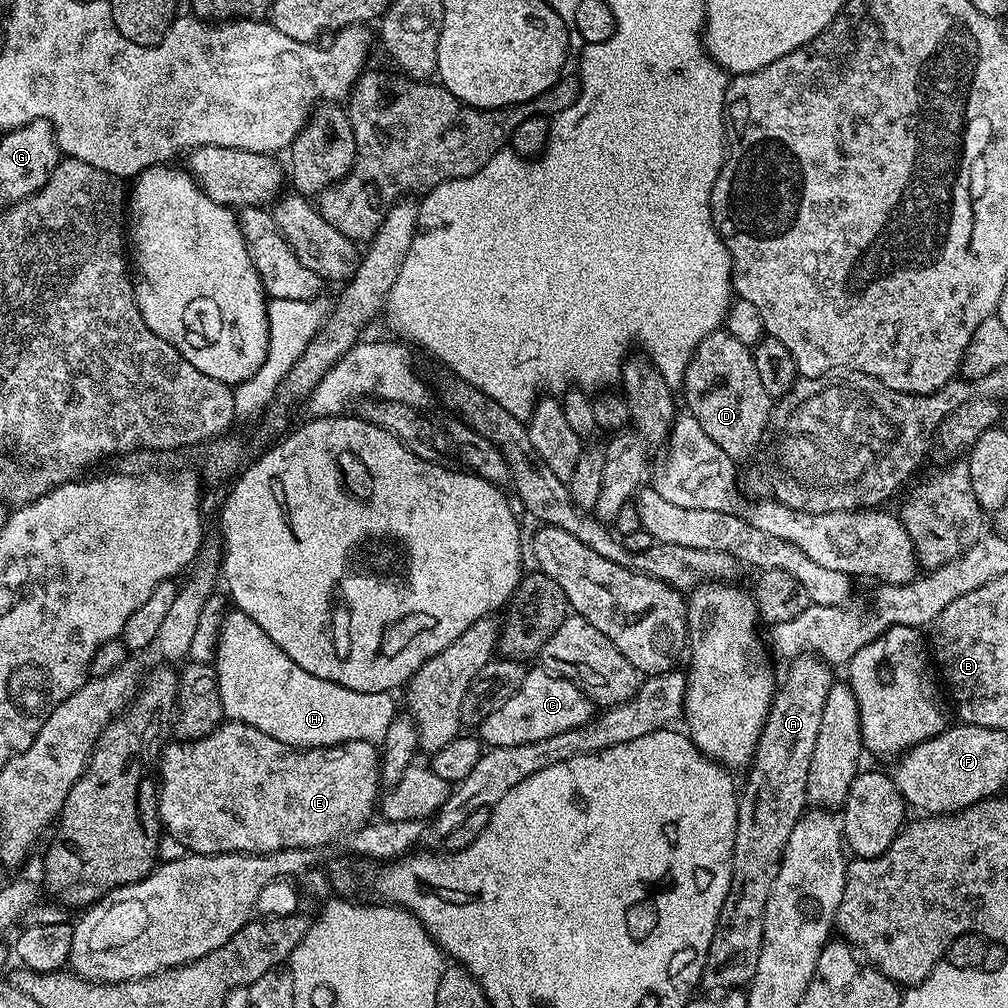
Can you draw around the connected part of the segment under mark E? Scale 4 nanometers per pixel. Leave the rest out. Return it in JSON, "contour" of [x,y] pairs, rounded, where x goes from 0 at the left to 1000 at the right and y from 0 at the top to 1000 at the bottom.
{"contour":[[[223,716],[217,718],[208,728],[195,734],[187,732],[184,738],[167,738],[159,750],[159,813],[163,816],[162,824],[166,828],[177,831],[181,839],[195,849],[218,849],[222,845],[241,845],[243,847],[261,847],[263,845],[278,845],[281,841],[312,841],[320,842],[320,837],[329,833],[329,825],[344,827],[360,818],[361,802],[374,797],[375,786],[378,781],[377,757],[378,747],[374,739],[367,736],[352,734],[339,736],[322,742],[290,742],[287,738],[276,736],[276,732],[268,732],[268,728],[260,728],[260,724],[252,724],[252,720]]]}

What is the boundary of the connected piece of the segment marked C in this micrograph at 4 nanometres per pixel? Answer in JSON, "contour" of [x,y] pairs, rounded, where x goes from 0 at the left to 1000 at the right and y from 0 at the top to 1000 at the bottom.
{"contour":[[[538,661],[525,662],[518,673],[518,681],[486,712],[482,712],[474,719],[474,730],[484,742],[493,742],[494,740],[518,740],[522,736],[534,736],[546,732],[550,728],[558,728],[562,724],[569,724],[583,717],[589,709],[589,695],[583,691],[580,687],[567,679],[564,675],[558,674],[557,671],[549,671]]]}

